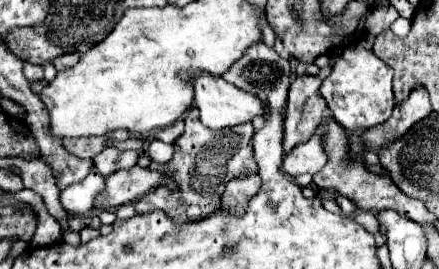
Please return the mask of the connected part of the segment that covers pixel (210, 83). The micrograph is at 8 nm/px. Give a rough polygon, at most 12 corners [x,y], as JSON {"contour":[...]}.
{"contour":[[209,74],[195,78],[195,106],[211,130],[269,112],[255,94]]}

